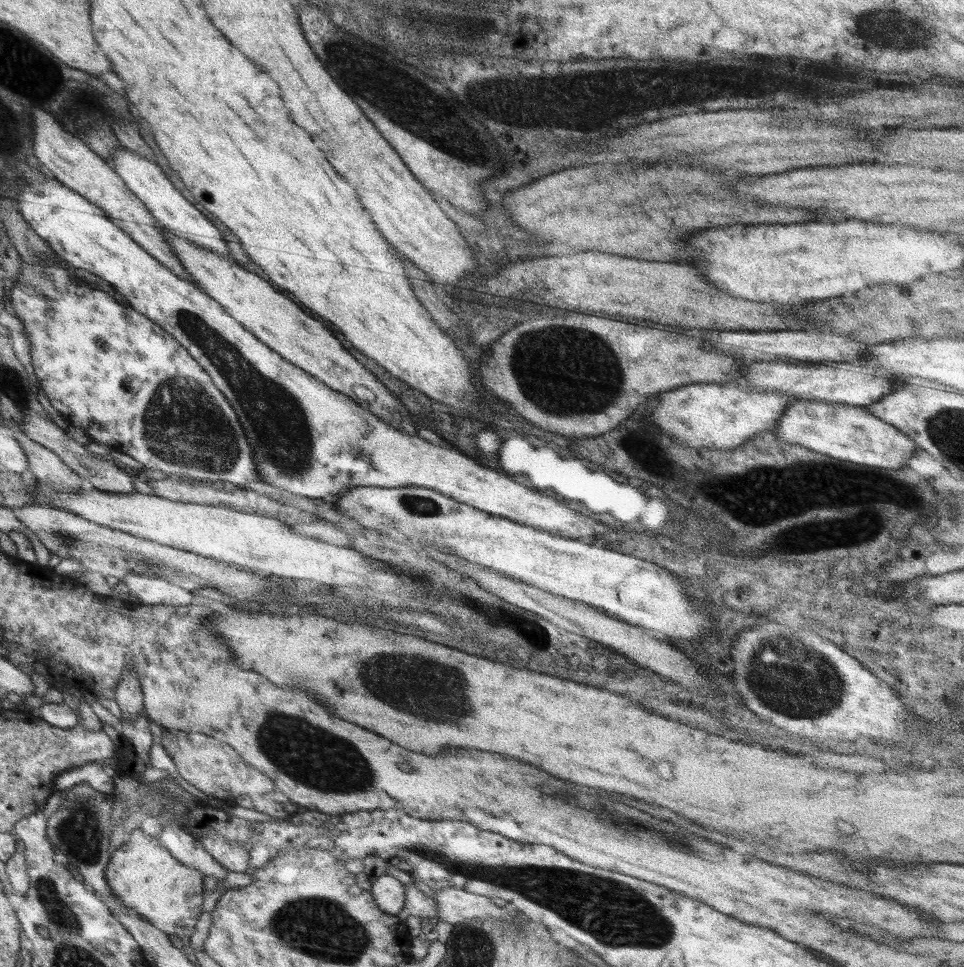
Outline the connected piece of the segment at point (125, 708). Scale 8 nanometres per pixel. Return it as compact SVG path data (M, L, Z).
M134 665L126 667L126 672L114 692L113 700L120 707L122 720L134 721L138 717L138 713L144 711L142 686L134 671Z

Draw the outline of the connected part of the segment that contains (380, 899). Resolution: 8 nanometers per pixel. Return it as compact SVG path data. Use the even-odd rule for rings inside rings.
M389 875L378 876L373 882L371 894L379 910L386 915L402 915L405 908L406 887Z

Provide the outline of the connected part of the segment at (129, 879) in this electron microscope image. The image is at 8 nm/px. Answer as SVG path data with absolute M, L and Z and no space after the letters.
M141 828L135 829L130 840L114 850L106 872L115 896L161 932L179 939L195 933L196 924L204 913L205 875L174 858L154 836L145 834Z

